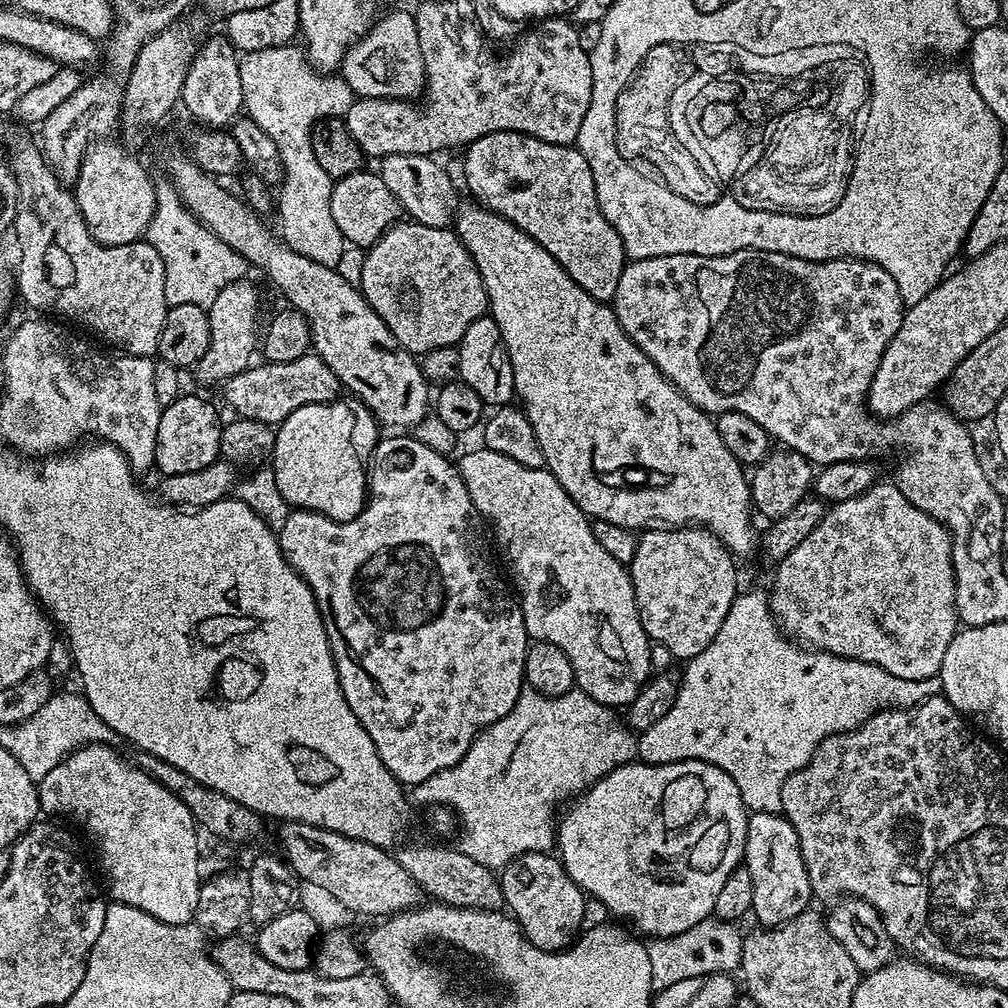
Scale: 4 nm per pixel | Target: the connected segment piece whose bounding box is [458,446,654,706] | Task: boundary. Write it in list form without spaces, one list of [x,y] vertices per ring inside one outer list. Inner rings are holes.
[[[477,446],[473,452],[466,453],[461,460],[458,460],[458,467],[462,482],[466,482],[466,490],[470,490],[470,498],[474,502],[474,506],[485,521],[491,524],[492,520],[493,526],[496,527],[496,540],[498,543],[504,544],[504,556],[508,559],[509,570],[512,571],[510,580],[518,589],[522,618],[526,622],[529,637],[533,641],[545,640],[554,646],[558,646],[558,650],[562,650],[562,654],[566,654],[566,658],[570,658],[570,666],[574,670],[574,678],[576,679],[575,687],[585,692],[590,698],[607,706],[615,706],[614,704],[627,706],[631,704],[632,699],[644,691],[650,677],[653,675],[652,651],[654,651],[654,648],[640,621],[640,611],[634,598],[634,586],[632,585],[629,569],[622,562],[618,562],[618,558],[611,557],[599,545],[598,538],[594,538],[590,517],[576,505],[574,498],[570,498],[570,494],[566,494],[566,490],[562,490],[558,478],[554,478],[554,474],[548,471],[547,468],[522,466],[522,462],[514,462],[514,458],[506,458],[506,454],[498,454],[494,450],[483,446]]]

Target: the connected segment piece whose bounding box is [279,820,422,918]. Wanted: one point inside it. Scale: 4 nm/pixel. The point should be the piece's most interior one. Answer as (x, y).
(362, 877)

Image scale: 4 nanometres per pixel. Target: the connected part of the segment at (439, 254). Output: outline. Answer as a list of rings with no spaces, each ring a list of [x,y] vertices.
[[[404,223],[393,224],[373,248],[363,253],[364,265],[360,268],[358,287],[382,322],[386,322],[390,334],[394,334],[400,347],[407,352],[423,354],[442,346],[459,345],[462,334],[470,330],[470,322],[488,312],[488,295],[478,274],[478,266],[474,266],[472,255],[451,227]]]

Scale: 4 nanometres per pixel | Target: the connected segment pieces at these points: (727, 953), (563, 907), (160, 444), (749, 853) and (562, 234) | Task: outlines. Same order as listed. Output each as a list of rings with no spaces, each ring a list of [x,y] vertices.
[[[731,921],[705,922],[677,936],[658,936],[647,941],[650,954],[652,987],[659,990],[682,982],[682,978],[713,976],[716,972],[732,974],[740,967],[740,955],[744,949],[742,932]]]
[[[527,852],[516,856],[499,873],[507,911],[526,939],[547,952],[563,952],[577,939],[576,927],[585,923],[586,893],[568,877],[552,852]]]
[[[180,396],[173,404],[165,403],[158,422],[158,438],[156,439],[155,467],[161,468],[164,476],[174,474],[190,474],[193,470],[202,470],[213,464],[220,456],[220,430],[222,419],[216,413],[216,408],[208,400],[200,396]]]
[[[754,812],[749,815],[742,864],[750,870],[750,878],[754,882],[751,915],[756,916],[757,925],[777,928],[798,918],[798,914],[809,911],[811,904],[808,903],[814,900],[810,878],[802,862],[798,834],[784,815],[774,812]]]
[[[491,132],[467,145],[464,154],[464,180],[476,195],[473,197],[485,208],[513,220],[523,232],[530,234],[530,238],[544,247],[566,270],[566,274],[570,274],[570,278],[574,278],[574,282],[586,290],[586,294],[596,300],[611,301],[618,290],[618,278],[626,263],[624,243],[618,230],[614,230],[598,206],[594,174],[580,149],[542,142],[525,132]]]

